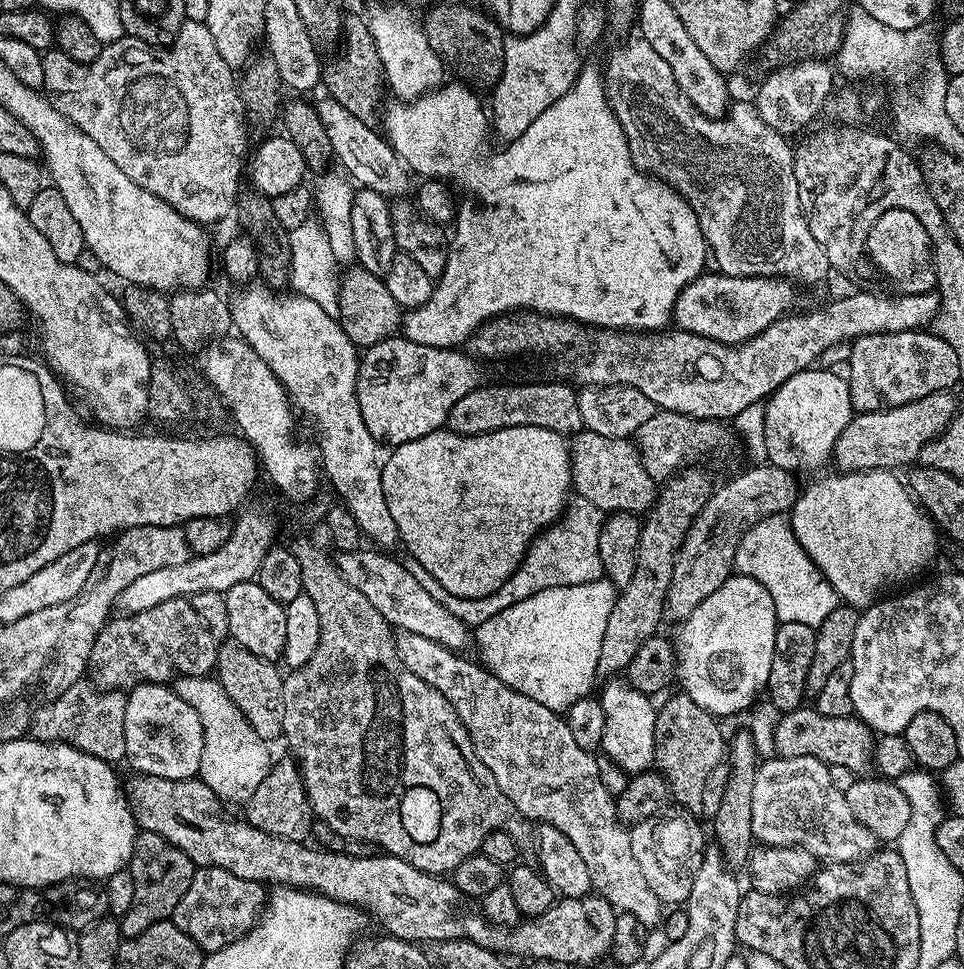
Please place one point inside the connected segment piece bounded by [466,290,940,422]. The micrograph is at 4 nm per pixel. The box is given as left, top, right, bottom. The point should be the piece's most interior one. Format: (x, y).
(682, 372)

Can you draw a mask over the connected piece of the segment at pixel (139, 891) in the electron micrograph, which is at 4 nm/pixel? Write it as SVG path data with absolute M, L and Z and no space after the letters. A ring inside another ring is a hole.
M141 831L134 842L132 859L127 866L127 871L134 878L134 902L130 910L119 917L121 937L137 936L142 934L142 930L150 930L150 926L171 918L175 907L190 886L196 869L196 865L190 858L186 858L186 854L182 854L182 850L178 850L178 846L166 842L166 838L158 834Z

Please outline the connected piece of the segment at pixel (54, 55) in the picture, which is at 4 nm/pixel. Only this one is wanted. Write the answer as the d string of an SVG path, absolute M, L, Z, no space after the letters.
M185 20L175 40L159 50L151 44L125 34L120 40L101 47L94 67L91 64L74 62L70 58L66 58L66 54L62 54L59 50L49 50L42 55L42 70L44 71L43 91L50 103L70 122L74 122L74 126L78 126L78 130L90 134L90 138L94 138L94 142L98 142L98 146L102 146L102 151L114 161L114 166L118 166L118 170L122 170L122 174L126 174L126 178L138 182L138 186L142 186L150 194L160 196L187 220L195 221L201 226L207 226L207 224L214 223L215 220L222 219L231 208L237 207L236 191L240 188L240 172L242 176L242 165L246 160L244 147L248 144L247 138L244 137L246 113L244 103L240 101L240 90L234 69L225 62L222 54L218 54L218 46L214 46L214 34L210 34L207 23L199 24L193 20Z

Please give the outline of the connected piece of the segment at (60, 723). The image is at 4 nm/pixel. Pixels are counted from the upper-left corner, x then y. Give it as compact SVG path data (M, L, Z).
M82 678L70 686L58 699L44 704L32 716L30 734L44 743L62 743L74 746L83 753L92 754L111 764L126 758L125 702L127 695L117 689L99 689Z

